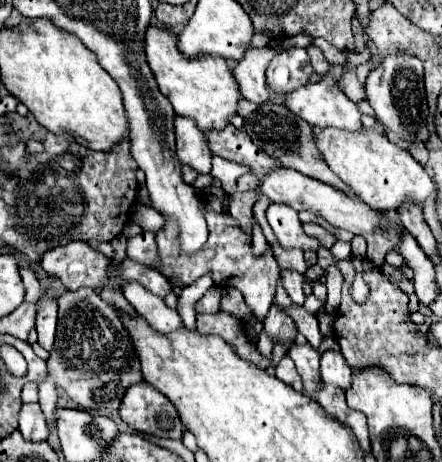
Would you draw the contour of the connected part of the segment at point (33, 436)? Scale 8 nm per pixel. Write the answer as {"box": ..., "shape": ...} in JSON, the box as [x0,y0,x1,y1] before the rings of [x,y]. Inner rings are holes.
{"box":[20,404,48,442],"shape":[[[24,404],[20,410],[20,432],[30,442],[42,442],[48,438],[46,418],[40,410],[40,404]]]}

